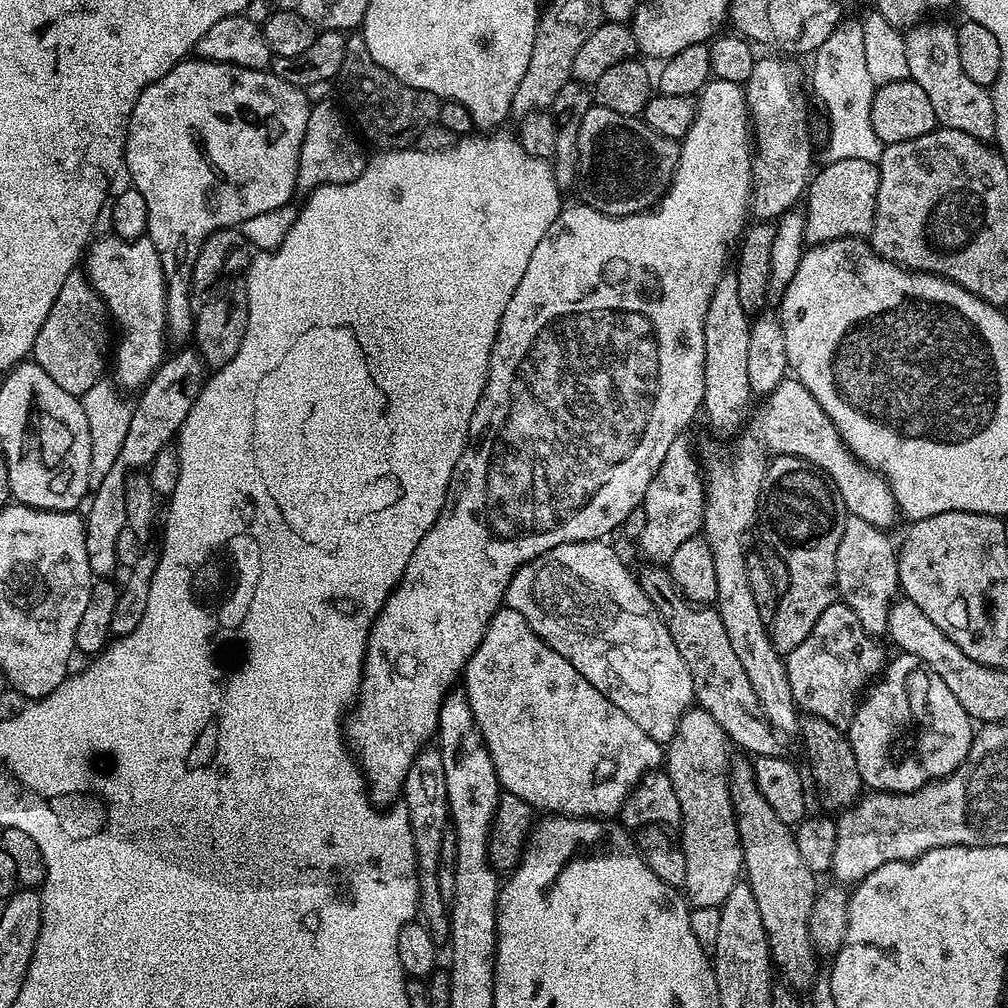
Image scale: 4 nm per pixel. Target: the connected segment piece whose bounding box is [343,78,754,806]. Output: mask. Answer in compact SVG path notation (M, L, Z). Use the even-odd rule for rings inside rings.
M709 79L699 93L694 122L684 139L679 141L679 145L680 157L672 183L651 210L635 212L632 216L607 216L583 202L577 202L573 208L565 207L561 210L554 218L550 230L542 234L542 242L534 246L534 254L530 254L526 274L522 274L522 282L518 282L514 298L506 302L506 314L502 314L502 322L498 326L498 334L494 338L490 354L488 381L470 418L468 444L449 479L444 509L426 538L418 542L418 550L414 550L399 584L386 598L368 632L368 649L364 655L360 694L343 721L346 747L358 761L370 789L371 803L377 806L391 805L395 801L392 799L401 795L404 779L414 758L431 741L428 739L437 735L442 702L453 689L455 684L452 683L455 680L457 683L474 650L478 650L490 618L505 603L504 591L508 589L508 583L517 570L526 562L546 554L546 550L554 550L554 546L608 538L635 508L637 511L643 505L646 486L650 486L650 478L658 474L658 466L662 466L666 450L670 450L670 442L674 442L674 438L687 429L684 427L695 418L696 412L698 416L701 411L704 402L706 310L714 294L714 286L718 286L720 277L726 271L724 263L727 260L729 263L730 253L750 220L754 137L743 87L734 82Z

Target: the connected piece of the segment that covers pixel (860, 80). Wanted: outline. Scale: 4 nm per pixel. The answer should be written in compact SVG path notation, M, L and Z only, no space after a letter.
M859 19L843 21L822 46L816 49L812 66L812 86L815 94L828 110L830 132L825 159L830 162L861 159L877 163L884 153L881 142L871 125L870 109L876 85L870 78L863 47L862 22Z

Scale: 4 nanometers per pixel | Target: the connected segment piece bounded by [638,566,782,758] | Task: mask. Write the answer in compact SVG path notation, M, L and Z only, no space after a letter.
M644 567L648 568L638 572L640 588L658 610L666 630L670 630L670 638L674 638L674 646L678 646L678 654L682 654L682 662L686 662L686 670L690 670L695 703L702 710L706 710L710 718L718 722L718 726L722 726L729 741L739 751L740 748L744 751L741 753L751 754L756 758L780 756L781 733L777 732L764 716L762 706L758 702L758 694L754 694L754 686L750 686L750 678L746 678L742 662L738 662L738 657L730 647L730 637L726 635L726 626L722 626L719 611L715 607L701 606L687 600L672 583L667 567Z

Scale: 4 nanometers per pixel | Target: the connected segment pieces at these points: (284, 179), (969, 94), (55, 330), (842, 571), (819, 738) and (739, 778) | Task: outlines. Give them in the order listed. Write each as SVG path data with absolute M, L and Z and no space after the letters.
M185 58L179 64L175 64L169 72L162 74L162 78L155 80L150 86L146 86L140 92L138 102L132 108L132 114L128 117L128 137L124 140L123 167L128 167L128 176L131 187L142 194L146 201L146 218L148 219L147 240L152 243L154 250L158 250L162 270L164 271L164 285L166 286L166 314L168 315L167 339L176 343L176 346L184 346L194 336L194 304L192 308L192 263L199 254L200 247L212 232L220 228L235 228L243 225L245 220L254 218L258 214L266 214L275 208L283 208L289 203L292 192L297 191L296 171L300 161L300 147L306 134L306 122L310 103L303 87L295 88L288 80L275 76L272 70L259 68L243 68L237 64L223 64L213 60L199 58Z
M917 23L916 27L907 29L904 36L910 79L926 90L930 106L934 106L937 125L962 130L962 134L970 134L976 140L991 141L996 134L991 91L966 78L958 58L956 28L948 24L928 23Z
M80 270L71 272L67 276L67 282L63 284L58 298L50 308L46 322L43 323L42 330L38 332L38 338L35 339L35 346L32 351L33 361L42 366L42 370L50 378L57 382L58 386L66 393L83 397L90 390L90 387L101 381L101 376L106 364L106 350L110 348L106 340L106 309L104 301L93 290L92 284L87 280L87 275Z
M849 515L844 522L842 542L836 555L836 590L839 599L858 614L858 622L871 636L883 637L888 630L888 615L898 596L897 549L888 541L889 533L862 518Z
M801 715L798 725L798 737L804 743L804 752L808 755L808 768L812 771L812 780L816 783L816 792L820 795L820 800L825 804L827 811L832 814L839 814L852 807L860 799L865 791L866 785L860 777L858 770L858 758L854 758L854 750L851 742L848 741L847 735L841 729L830 726L824 718Z
M736 758L732 762L730 790L736 811L736 825L744 855L743 875L758 902L762 926L766 926L768 949L772 951L775 971L782 975L783 983L793 990L811 989L818 979L816 960L818 953L810 938L810 910L814 910L818 891L817 873L802 862L795 831L775 814L755 781L753 761Z

